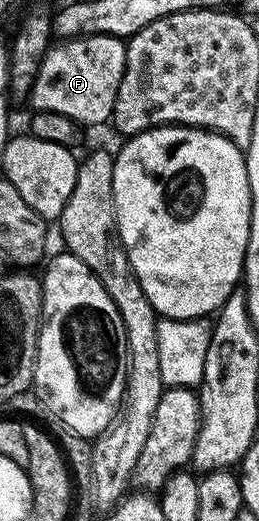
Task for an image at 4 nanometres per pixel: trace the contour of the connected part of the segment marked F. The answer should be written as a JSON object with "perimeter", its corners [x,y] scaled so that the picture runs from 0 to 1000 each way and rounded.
{"perimeter":[[[324,67],[297,75],[212,81],[178,92],[162,107],[131,161],[108,184],[108,198],[131,213],[197,213],[247,217],[247,225],[278,225],[305,240],[332,236],[394,236],[440,217],[448,179],[463,171],[463,155],[486,131],[486,83],[440,67]]]}

